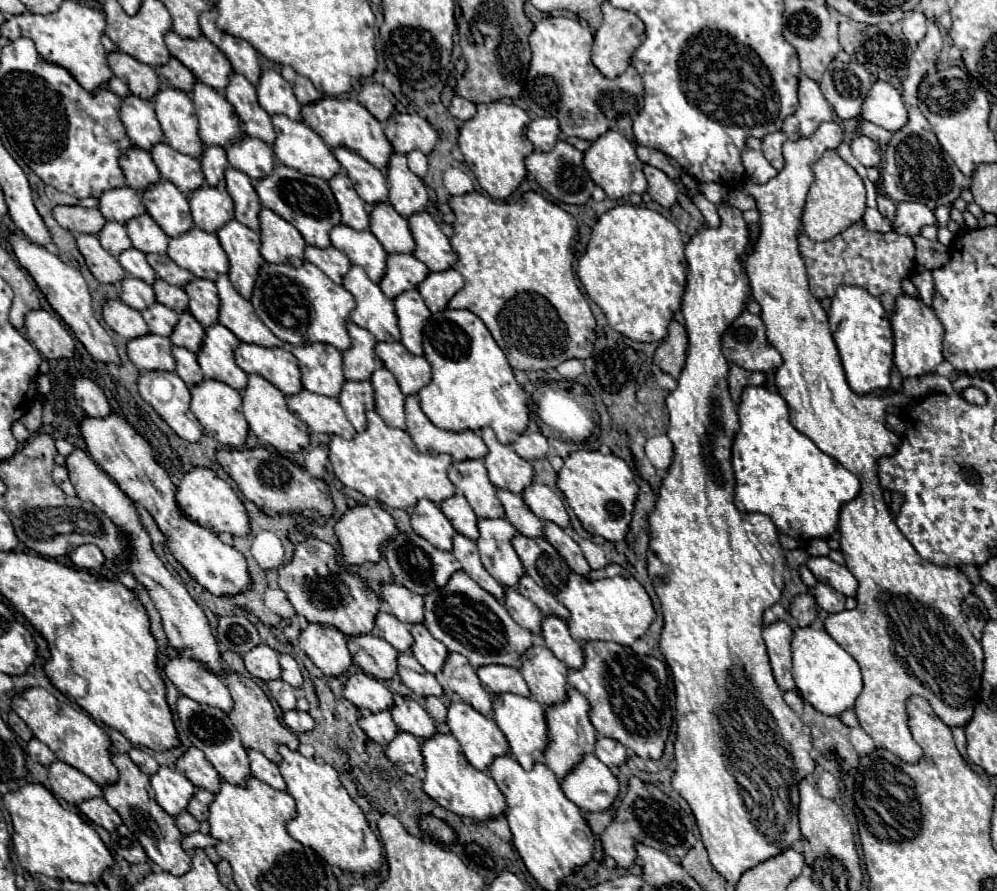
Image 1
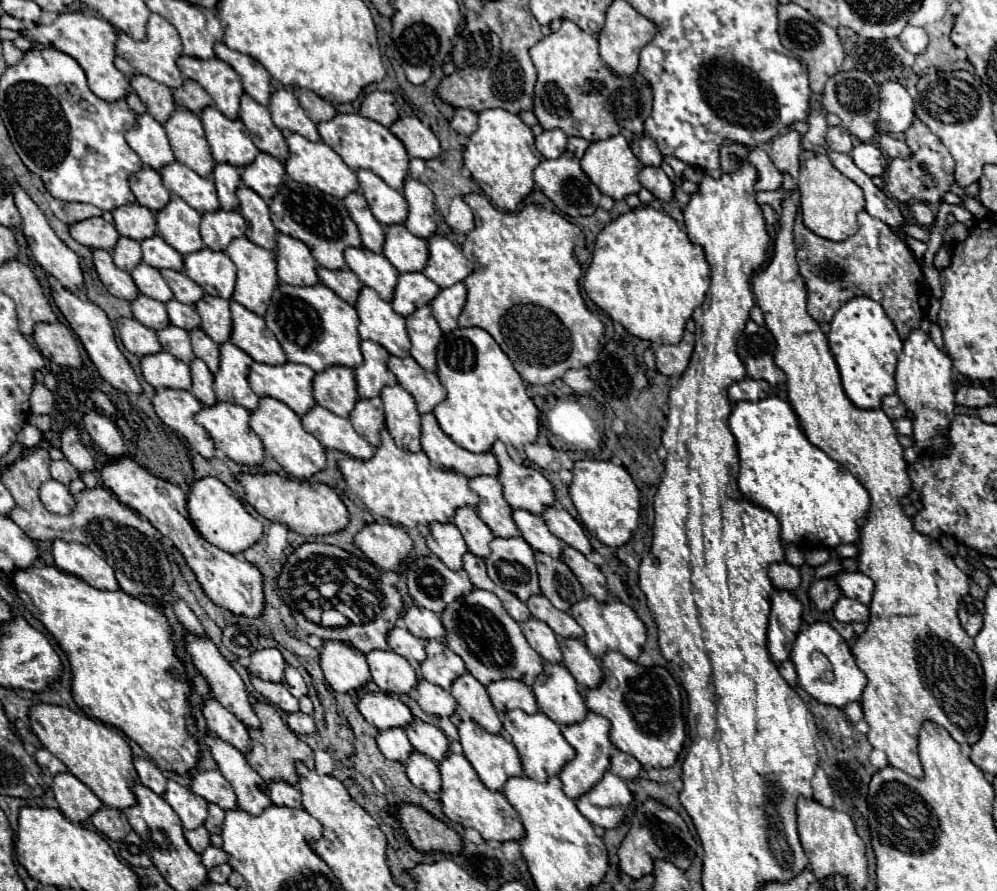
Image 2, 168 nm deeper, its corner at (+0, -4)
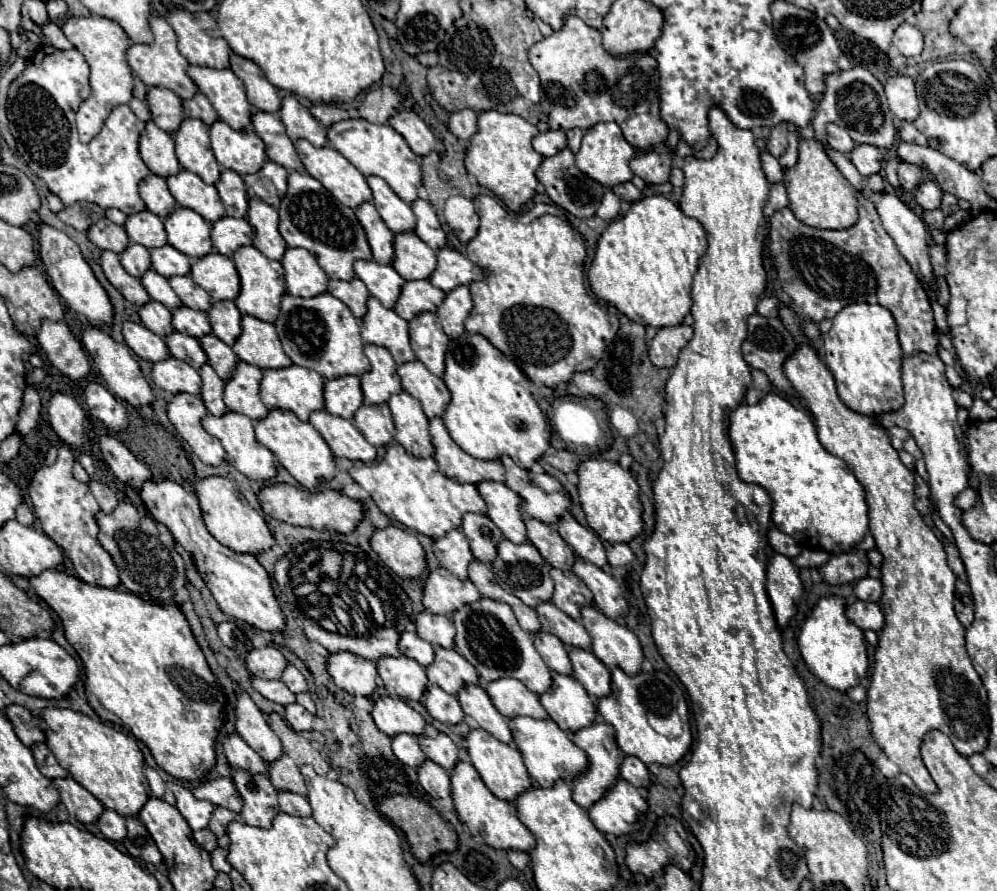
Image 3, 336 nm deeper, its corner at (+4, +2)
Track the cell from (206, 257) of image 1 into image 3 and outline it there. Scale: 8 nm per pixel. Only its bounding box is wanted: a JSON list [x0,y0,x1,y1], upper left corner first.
[191,253,239,301]

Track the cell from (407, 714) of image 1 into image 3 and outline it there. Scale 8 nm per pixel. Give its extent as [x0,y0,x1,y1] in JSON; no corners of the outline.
[417,733,459,769]

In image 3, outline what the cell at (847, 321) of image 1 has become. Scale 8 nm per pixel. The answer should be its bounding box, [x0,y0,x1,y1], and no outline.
[823,303,903,417]

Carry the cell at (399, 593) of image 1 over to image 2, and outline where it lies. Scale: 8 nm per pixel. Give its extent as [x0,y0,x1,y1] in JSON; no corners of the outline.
[403,607,445,639]

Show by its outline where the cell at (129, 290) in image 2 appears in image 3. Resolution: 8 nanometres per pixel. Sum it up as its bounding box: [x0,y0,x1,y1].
[99,251,149,305]

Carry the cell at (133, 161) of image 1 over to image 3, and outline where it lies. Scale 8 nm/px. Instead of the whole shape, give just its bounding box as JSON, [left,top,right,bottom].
[139,173,175,217]

